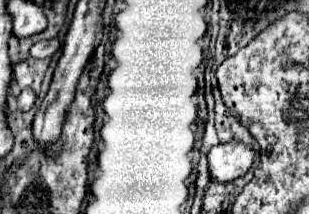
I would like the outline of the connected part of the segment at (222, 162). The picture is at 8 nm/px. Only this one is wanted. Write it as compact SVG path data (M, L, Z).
M225 142L217 144L209 152L209 172L211 178L225 184L243 176L255 160L255 152L249 144L243 142Z

